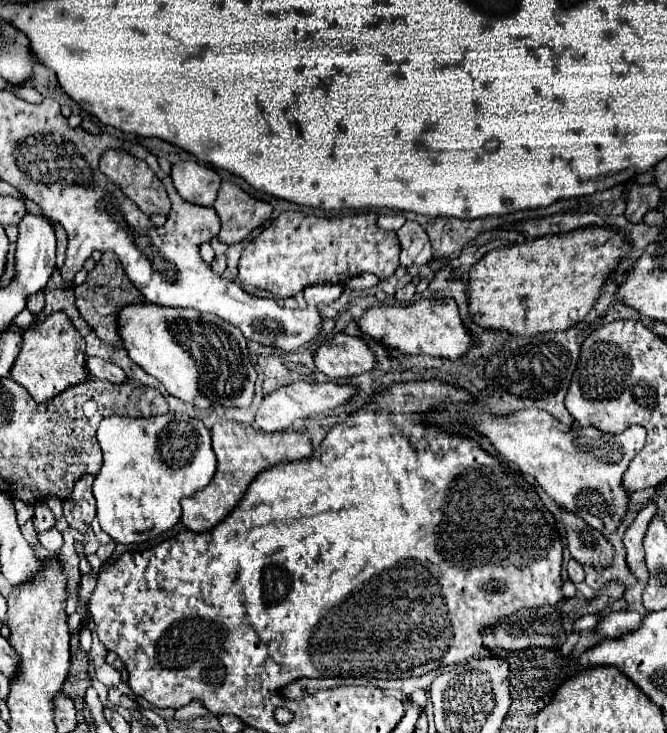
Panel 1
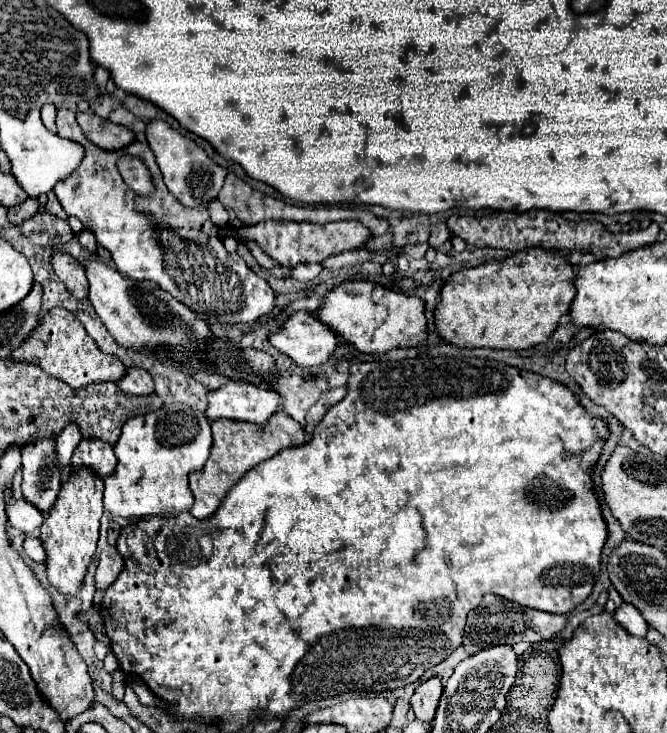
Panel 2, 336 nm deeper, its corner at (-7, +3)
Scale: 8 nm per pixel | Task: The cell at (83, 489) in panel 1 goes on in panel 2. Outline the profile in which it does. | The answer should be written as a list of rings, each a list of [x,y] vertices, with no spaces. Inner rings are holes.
[[[92,438],[80,440],[72,456],[82,456],[78,458],[76,464],[90,468],[100,478],[108,478],[108,474],[112,474],[118,464],[112,446],[108,446],[102,440],[92,440]]]

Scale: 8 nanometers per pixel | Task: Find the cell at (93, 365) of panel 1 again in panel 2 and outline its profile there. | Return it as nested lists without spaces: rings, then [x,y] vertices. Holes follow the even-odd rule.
[[[136,366],[128,368],[126,374],[124,374],[124,378],[120,378],[116,384],[118,384],[124,392],[128,392],[128,394],[138,394],[138,396],[142,396],[142,394],[154,392],[152,376],[150,376],[146,370],[136,368]]]

